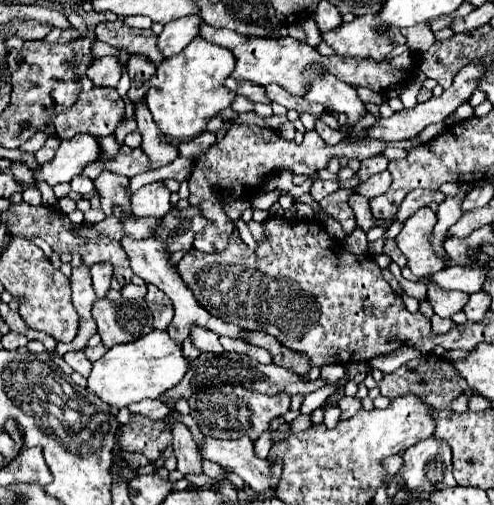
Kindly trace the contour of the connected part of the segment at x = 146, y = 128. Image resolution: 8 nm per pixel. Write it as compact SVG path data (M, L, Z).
M135 102L135 120L137 120L137 128L143 136L143 142L141 142L141 148L143 152L151 158L153 162L153 168L161 168L169 162L173 162L179 152L177 148L173 148L165 134L161 134L161 130L157 130L157 124L153 122L151 114L149 114L149 108L145 106L145 102Z

